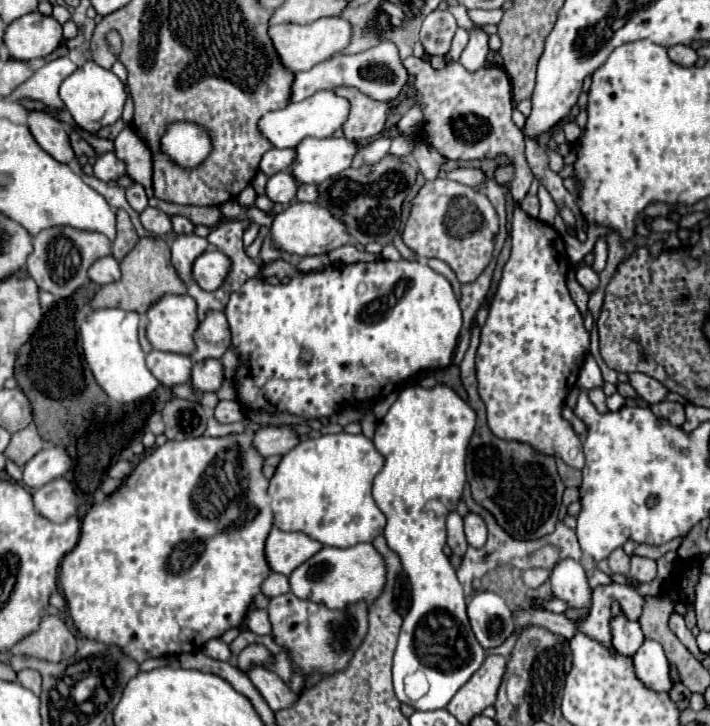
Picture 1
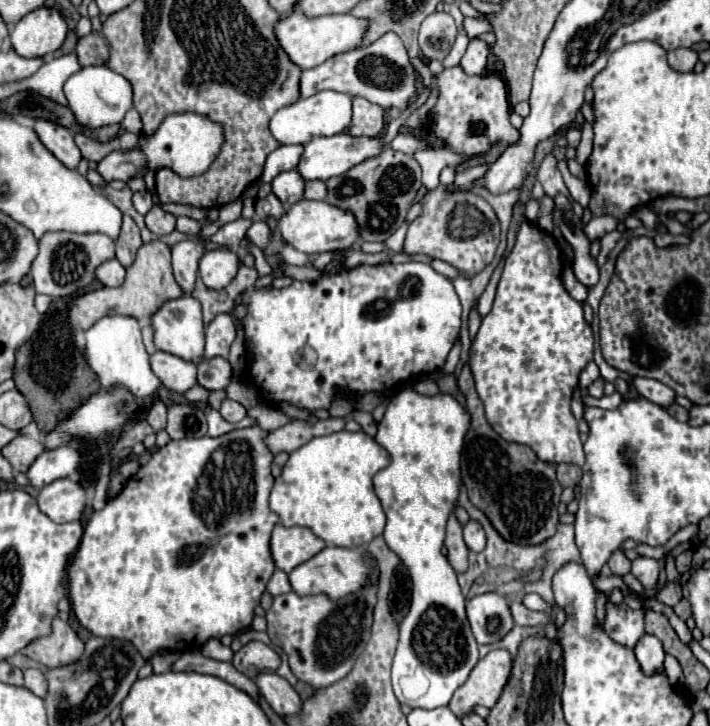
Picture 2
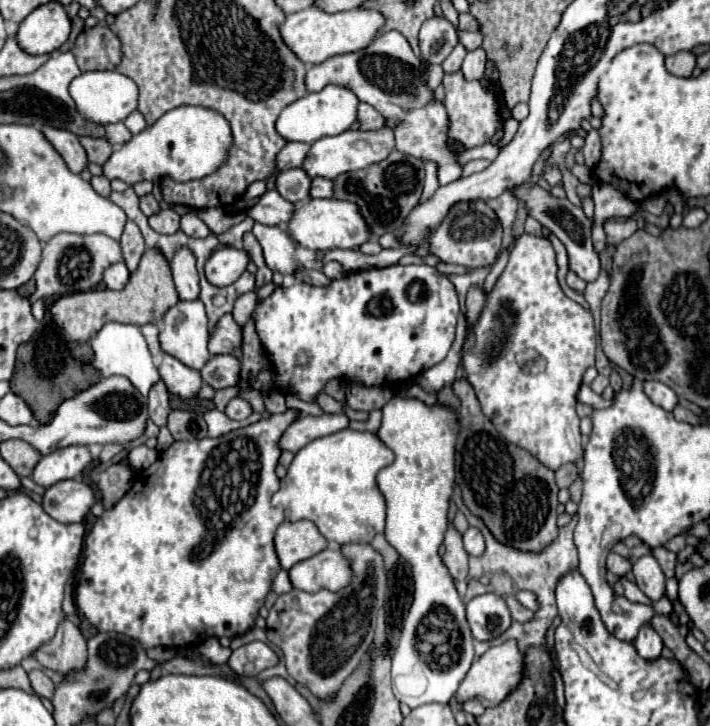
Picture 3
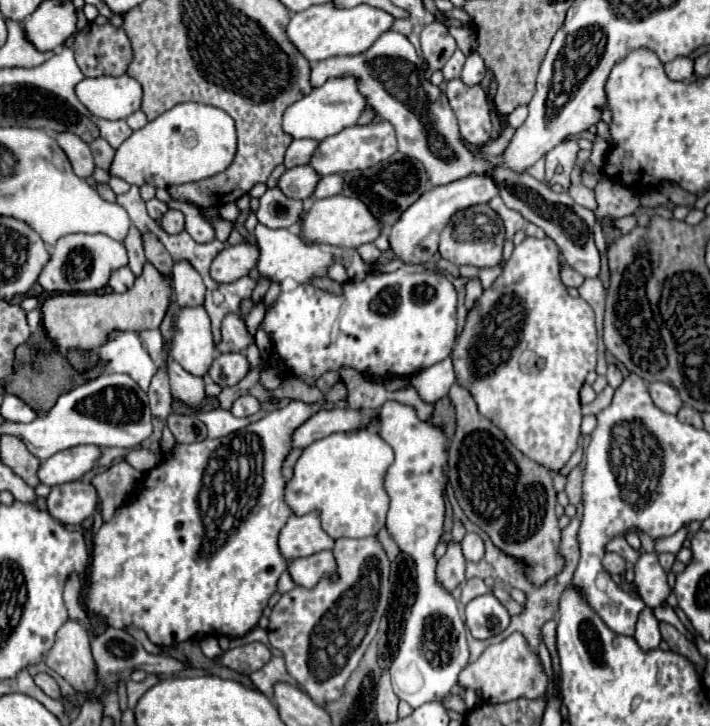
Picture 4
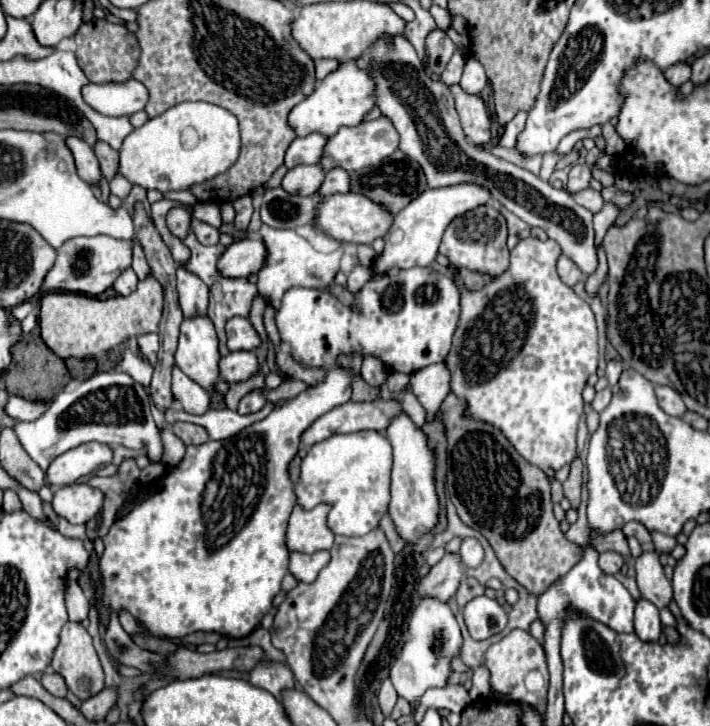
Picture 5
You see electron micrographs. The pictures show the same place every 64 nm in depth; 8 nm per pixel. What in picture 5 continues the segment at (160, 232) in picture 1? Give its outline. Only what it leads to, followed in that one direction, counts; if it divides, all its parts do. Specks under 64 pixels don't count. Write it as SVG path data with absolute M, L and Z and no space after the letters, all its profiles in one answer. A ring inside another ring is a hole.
M174 206L170 208L168 216L166 216L166 222L168 222L168 228L174 236L178 238L186 238L190 234L190 224L192 224L192 216L188 214L186 208L182 206Z

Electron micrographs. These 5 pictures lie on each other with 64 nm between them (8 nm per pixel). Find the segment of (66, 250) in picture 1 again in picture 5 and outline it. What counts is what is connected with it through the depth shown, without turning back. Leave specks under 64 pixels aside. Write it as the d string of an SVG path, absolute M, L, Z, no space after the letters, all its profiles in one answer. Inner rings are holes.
M94 236L94 238L72 238L60 250L56 264L44 280L44 288L80 292L86 296L100 296L106 292L114 280L132 264L132 240L116 240L112 236Z

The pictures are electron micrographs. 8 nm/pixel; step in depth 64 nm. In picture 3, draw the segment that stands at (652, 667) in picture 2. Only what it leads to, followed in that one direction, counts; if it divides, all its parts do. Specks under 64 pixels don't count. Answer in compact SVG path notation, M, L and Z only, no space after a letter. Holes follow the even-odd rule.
M646 622L640 628L638 636L634 638L634 646L636 646L638 654L644 656L646 660L654 660L654 658L660 656L660 652L662 652L662 640L660 640L658 632L652 628L650 622Z

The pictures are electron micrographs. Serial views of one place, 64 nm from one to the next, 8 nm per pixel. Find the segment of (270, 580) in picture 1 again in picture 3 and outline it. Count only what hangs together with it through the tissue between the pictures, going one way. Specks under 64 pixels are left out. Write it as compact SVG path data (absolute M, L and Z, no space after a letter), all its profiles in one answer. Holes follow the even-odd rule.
M280 570L276 580L274 580L274 592L276 594L286 594L292 590L292 584L290 584L290 578L288 578L288 572L286 570Z

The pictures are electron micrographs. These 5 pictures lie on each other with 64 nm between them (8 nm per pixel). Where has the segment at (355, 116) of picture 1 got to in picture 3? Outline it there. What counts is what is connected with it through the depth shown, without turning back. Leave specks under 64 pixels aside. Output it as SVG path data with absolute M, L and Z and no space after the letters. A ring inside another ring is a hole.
M360 104L358 108L358 122L360 122L360 130L376 130L384 124L384 116L380 116L380 112L376 112L370 104Z

